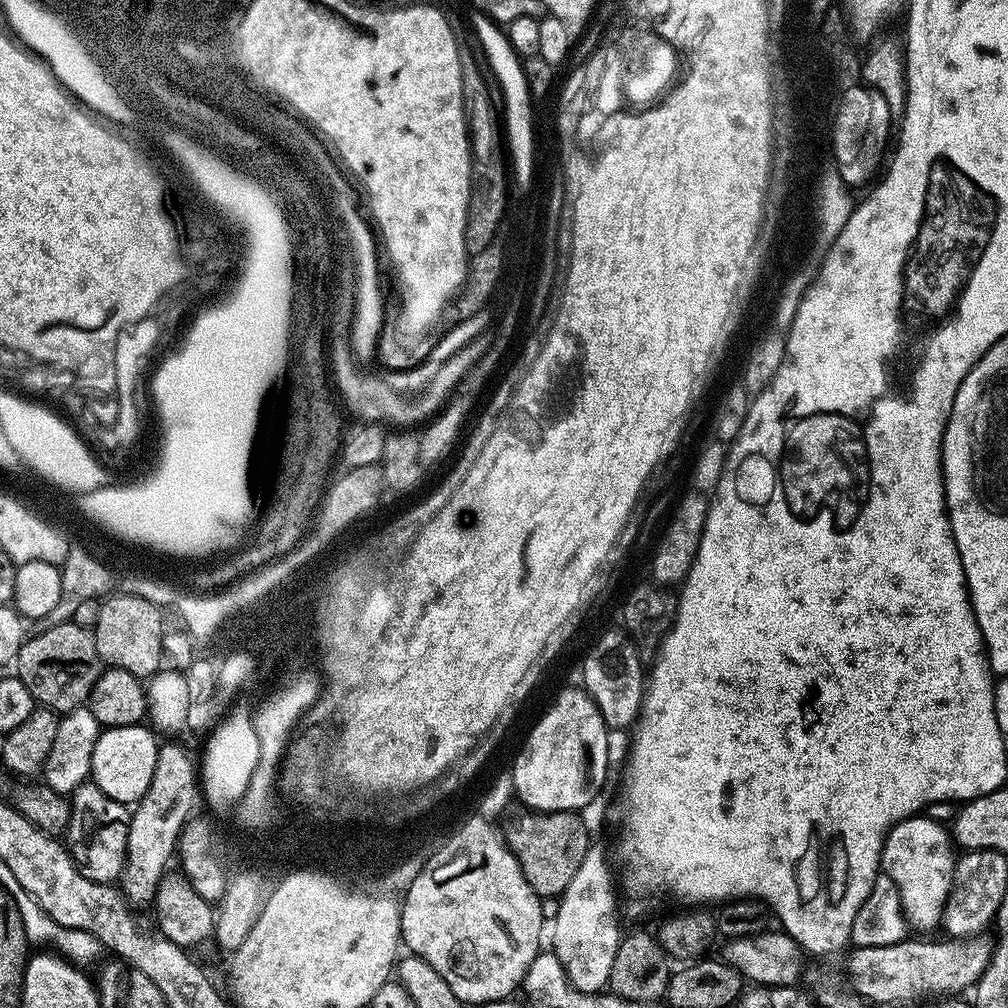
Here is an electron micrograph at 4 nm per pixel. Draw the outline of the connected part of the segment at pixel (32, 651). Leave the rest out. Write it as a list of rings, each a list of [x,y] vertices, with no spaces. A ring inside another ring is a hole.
[[[71,622],[62,626],[54,626],[45,632],[36,632],[25,639],[24,645],[18,650],[14,661],[16,675],[30,690],[41,708],[50,708],[57,714],[67,714],[74,709],[87,705],[90,690],[94,690],[94,682],[98,682],[102,671],[102,661],[98,654],[96,638],[91,628],[83,628]]]

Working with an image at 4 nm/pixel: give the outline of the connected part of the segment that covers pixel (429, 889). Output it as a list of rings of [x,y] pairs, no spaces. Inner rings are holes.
[[[472,820],[470,823],[460,823],[448,832],[448,848],[442,846],[435,849],[432,855],[425,859],[428,865],[428,872],[415,873],[412,885],[408,888],[408,893],[404,896],[404,904],[399,905],[400,916],[400,939],[403,947],[407,949],[411,955],[422,958],[426,962],[430,962],[430,966],[434,966],[434,970],[438,970],[438,974],[442,974],[442,978],[446,982],[446,986],[450,986],[450,990],[460,999],[461,1005],[476,1004],[483,1006],[486,1002],[494,1002],[495,1000],[506,1000],[513,995],[512,991],[519,989],[524,980],[524,975],[528,973],[530,962],[534,962],[534,958],[540,955],[542,945],[540,945],[540,935],[545,935],[546,920],[544,924],[544,908],[542,898],[530,886],[530,882],[526,882],[526,874],[522,874],[522,866],[518,866],[518,858],[514,858],[514,854],[508,849],[508,843],[504,841],[503,831],[489,824],[484,824],[484,820]]]

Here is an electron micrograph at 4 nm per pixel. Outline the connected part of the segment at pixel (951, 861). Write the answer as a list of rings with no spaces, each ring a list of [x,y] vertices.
[[[925,814],[899,820],[888,829],[880,852],[880,867],[883,875],[899,886],[904,911],[913,929],[932,928],[935,924],[937,927],[941,923],[944,903],[952,889],[952,871],[956,869],[957,857],[952,856],[952,848],[949,829]]]

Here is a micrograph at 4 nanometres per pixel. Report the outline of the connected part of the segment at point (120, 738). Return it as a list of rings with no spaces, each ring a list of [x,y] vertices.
[[[139,723],[105,728],[94,746],[91,783],[95,784],[98,790],[102,790],[102,794],[114,798],[114,802],[122,802],[129,806],[139,804],[150,786],[150,778],[154,778],[158,736],[151,727],[144,727],[143,723]]]

